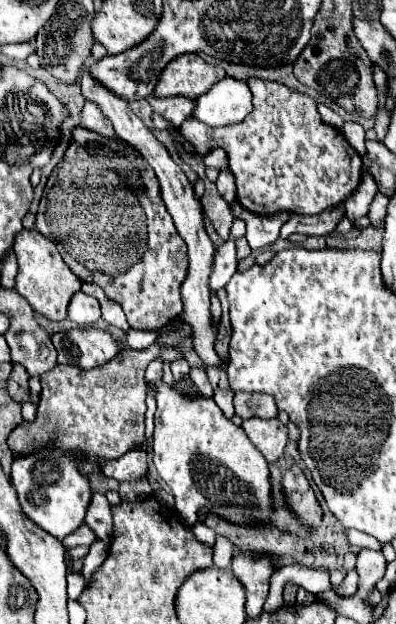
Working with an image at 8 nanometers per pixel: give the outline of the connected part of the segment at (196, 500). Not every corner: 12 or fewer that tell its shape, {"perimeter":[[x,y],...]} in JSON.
{"perimeter":[[155,381],[153,453],[179,519],[271,515],[265,457],[207,397]]}

